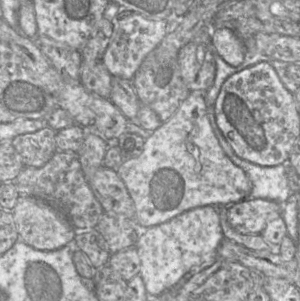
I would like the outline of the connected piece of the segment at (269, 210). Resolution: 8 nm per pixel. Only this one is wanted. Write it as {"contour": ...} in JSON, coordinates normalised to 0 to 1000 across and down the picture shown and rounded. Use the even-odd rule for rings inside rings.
{"contour":[[[820,661],[753,691],[767,751],[807,777],[867,777],[887,748],[937,721],[940,681],[887,661]]]}

